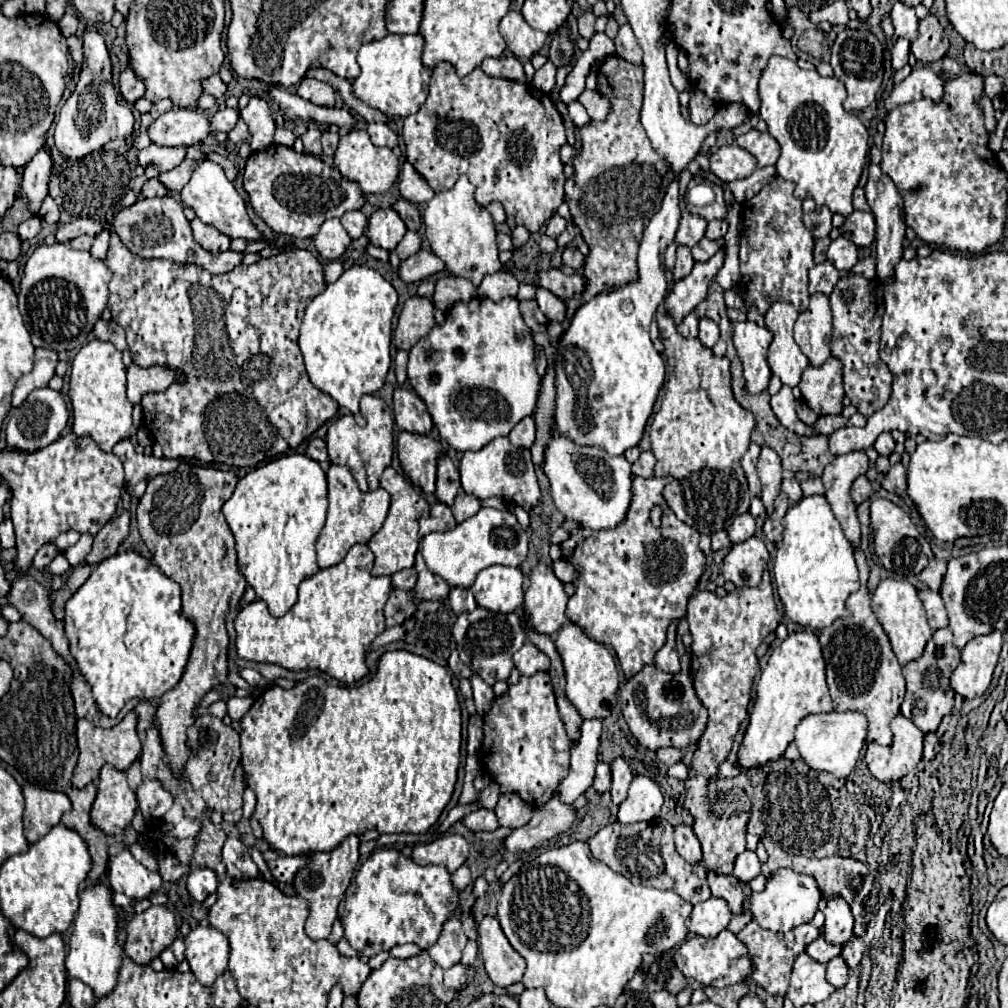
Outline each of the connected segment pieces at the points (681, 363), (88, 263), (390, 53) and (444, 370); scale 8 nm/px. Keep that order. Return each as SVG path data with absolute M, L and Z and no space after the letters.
M657 312L659 338L669 364L665 398L651 422L651 450L657 458L655 476L669 476L663 498L675 516L695 528L699 534L725 530L733 518L749 510L749 488L741 468L741 456L749 448L749 436L755 428L755 416L743 410L731 392L729 360L717 358L697 338L687 340L677 332L675 322Z
M41 244L29 256L19 284L19 312L29 328L31 342L55 352L79 350L87 344L93 324L101 318L109 298L111 270L89 252L73 250L67 244Z
M387 34L379 40L365 42L357 54L361 74L353 80L353 96L367 106L389 114L389 118L407 118L415 114L427 98L431 80L429 70L421 64L423 44L421 34Z
M475 296L467 304L453 306L447 312L445 324L435 326L409 350L407 376L413 390L421 400L425 400L441 440L459 452L481 450L493 438L507 436L521 418L533 414L537 392L541 388L541 378L535 370L535 342L523 322L519 302L515 298L493 302L489 298Z

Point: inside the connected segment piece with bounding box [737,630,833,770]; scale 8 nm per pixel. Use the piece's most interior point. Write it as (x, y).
(792, 686)

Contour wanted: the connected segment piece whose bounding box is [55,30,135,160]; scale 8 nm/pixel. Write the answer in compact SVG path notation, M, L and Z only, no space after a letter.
M87 30L83 34L83 64L79 72L79 80L71 96L65 100L61 108L59 122L55 126L55 146L69 160L81 160L89 152L103 148L107 142L117 138L127 138L133 134L133 114L127 102L121 102L113 82L113 68L109 50L105 46L103 36L97 30Z

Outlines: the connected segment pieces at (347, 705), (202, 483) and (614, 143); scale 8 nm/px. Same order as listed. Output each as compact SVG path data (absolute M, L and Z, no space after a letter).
M405 650L384 653L379 658L375 676L357 688L343 688L343 686L331 686L331 684L325 686L325 682L319 676L301 680L291 690L285 690L279 686L269 688L265 694L255 698L249 712L241 718L241 750L243 750L241 762L247 776L247 786L257 796L253 818L261 824L263 838L277 852L283 852L287 856L301 856L307 852L327 852L337 848L349 834L363 834L371 828L375 828L379 834L399 834L399 832L425 834L437 822L443 808L451 800L453 786L457 780L457 768L461 760L459 748L461 748L461 708L447 670L423 656L417 656Z
M181 462L177 470L149 480L145 494L137 504L137 522L143 542L153 554L157 566L181 586L181 614L195 624L193 648L185 672L177 684L163 694L157 708L157 726L165 750L165 762L181 776L193 750L185 746L185 728L193 724L199 700L215 686L227 682L227 630L225 618L245 592L245 578L237 570L235 540L221 514L221 506L231 498L237 486L233 472Z
M613 54L603 60L599 68L599 78L597 78L597 90L605 94L611 100L611 112L605 122L591 122L589 126L581 128L581 150L563 146L561 148L561 158L563 162L573 160L575 164L575 176L567 180L565 184L565 202L569 204L573 222L581 230L581 236L585 238L589 246L589 256L585 258L583 274L587 276L589 286L581 296L573 296L567 300L567 318L563 322L563 328L567 328L569 318L581 306L583 302L591 300L605 288L619 288L625 286L633 280L637 280L637 250L639 242L645 230L645 224L657 214L657 208L661 208L661 200L665 196L665 186L663 186L663 176L667 174L665 162L653 152L653 146L649 144L649 138L645 136L645 130L641 128L639 122L639 110L643 102L643 68L637 64L631 64L623 60L621 56Z

